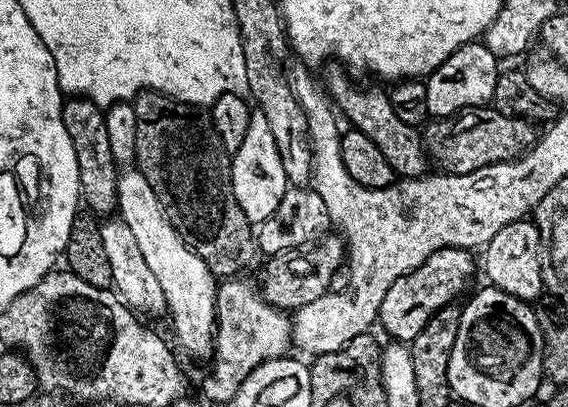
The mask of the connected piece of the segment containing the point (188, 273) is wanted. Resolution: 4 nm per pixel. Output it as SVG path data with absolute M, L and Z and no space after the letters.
M136 168L120 175L117 180L116 213L131 228L135 240L139 244L139 252L143 252L143 260L151 272L155 272L155 280L159 280L165 297L165 309L168 316L173 317L173 330L177 333L177 342L193 358L208 359L213 352L213 335L217 332L217 287L218 279L199 260L199 256L171 228L171 220L167 220L165 209L159 204L155 192L151 192L151 184Z

